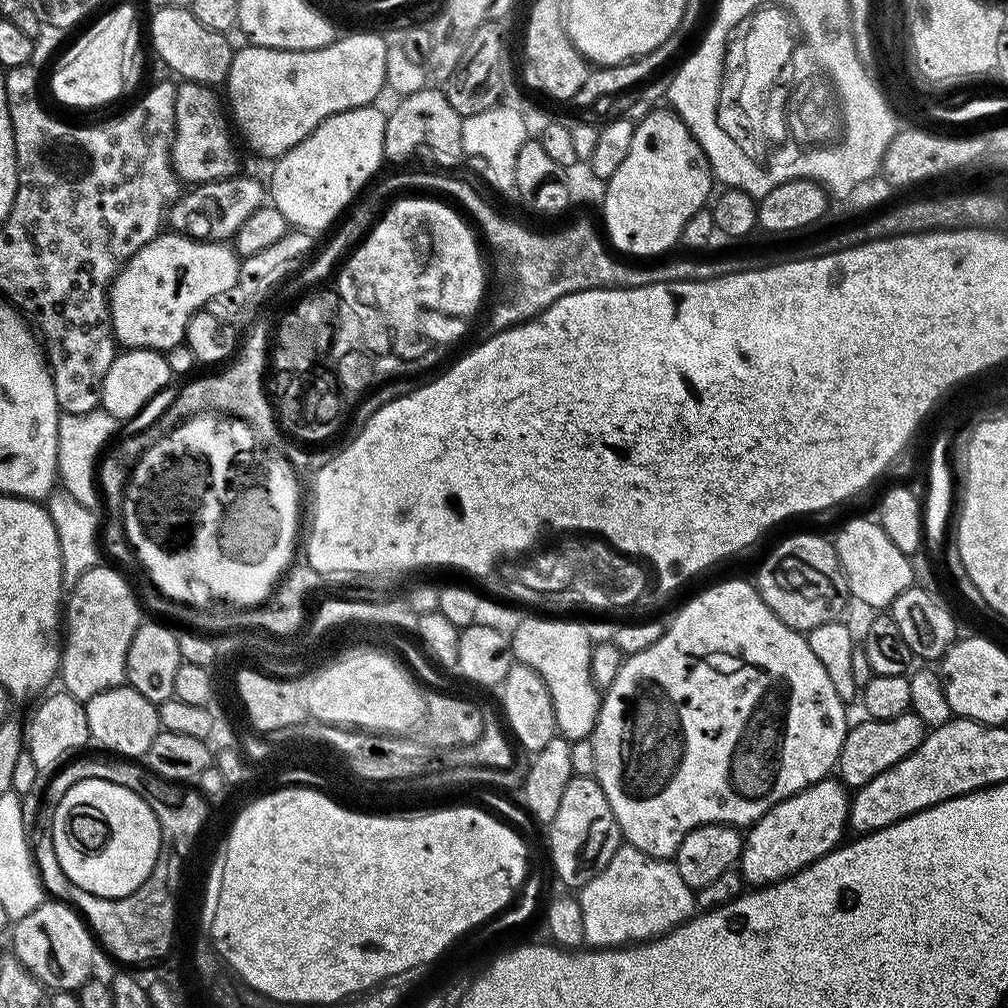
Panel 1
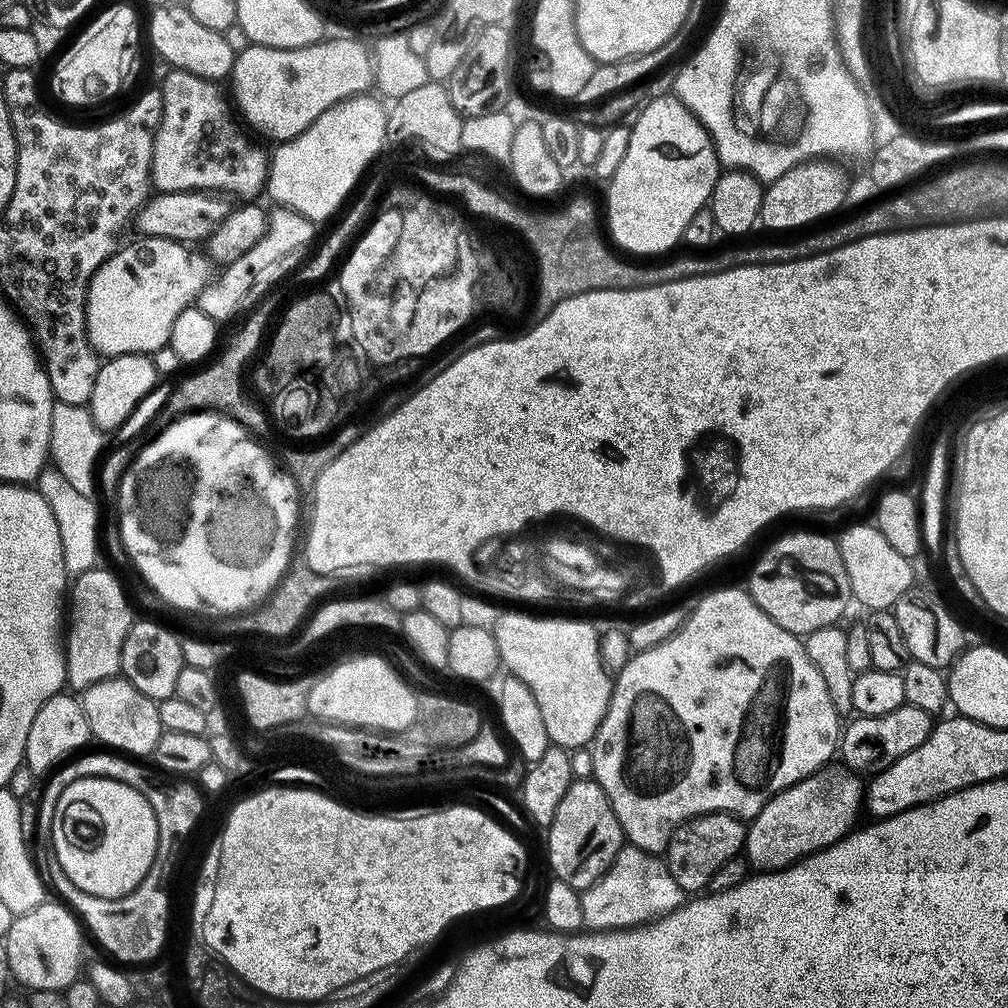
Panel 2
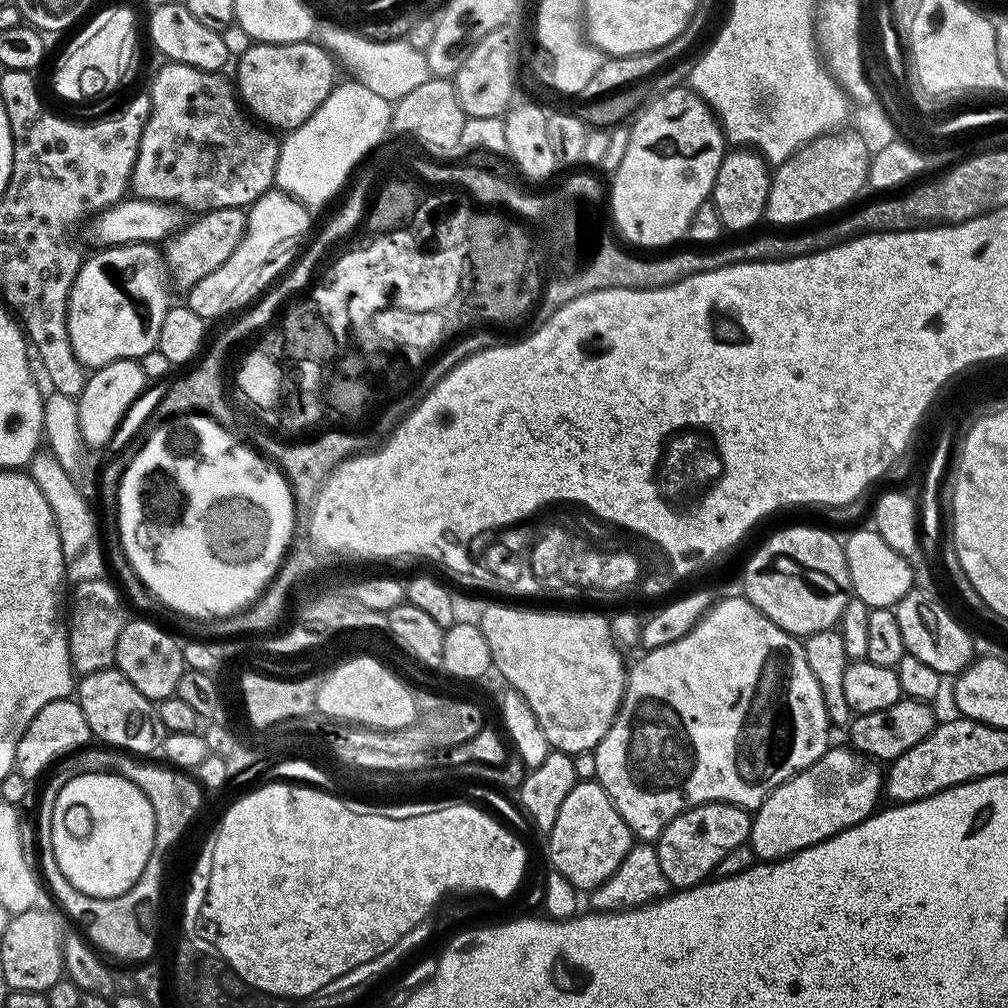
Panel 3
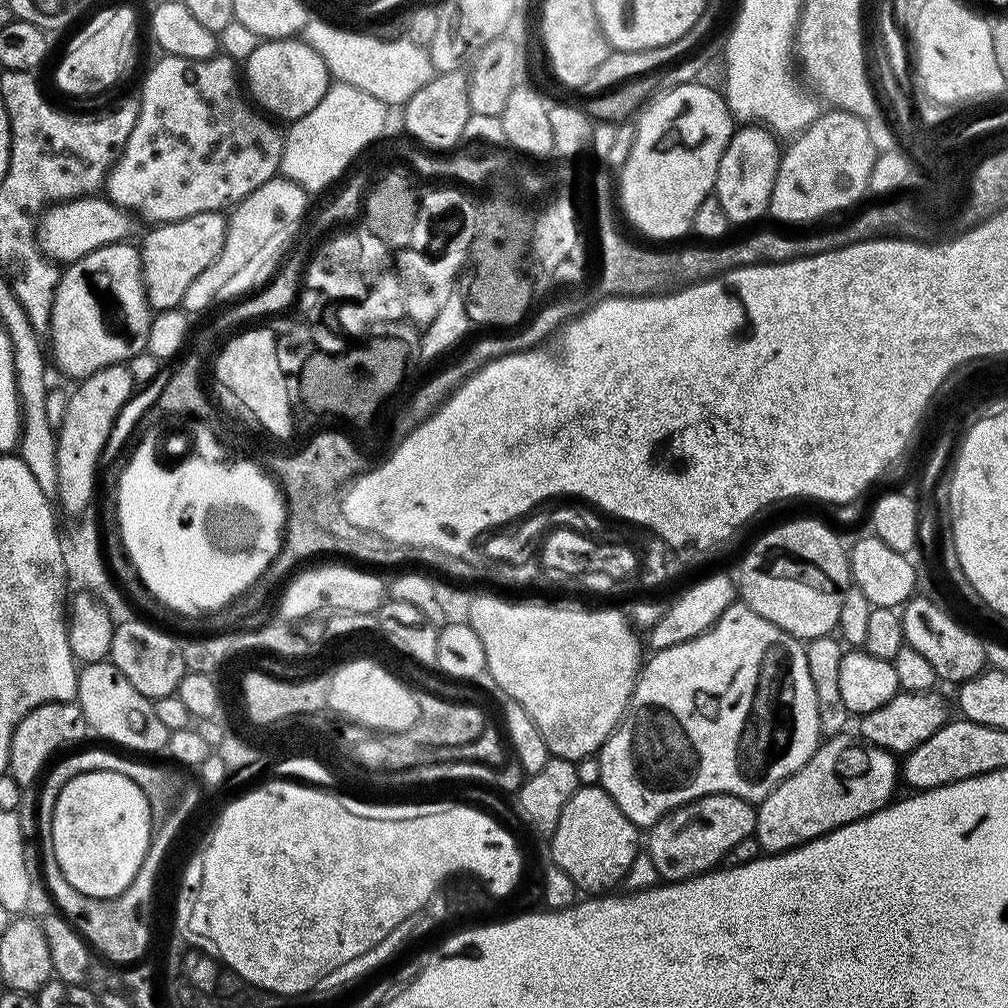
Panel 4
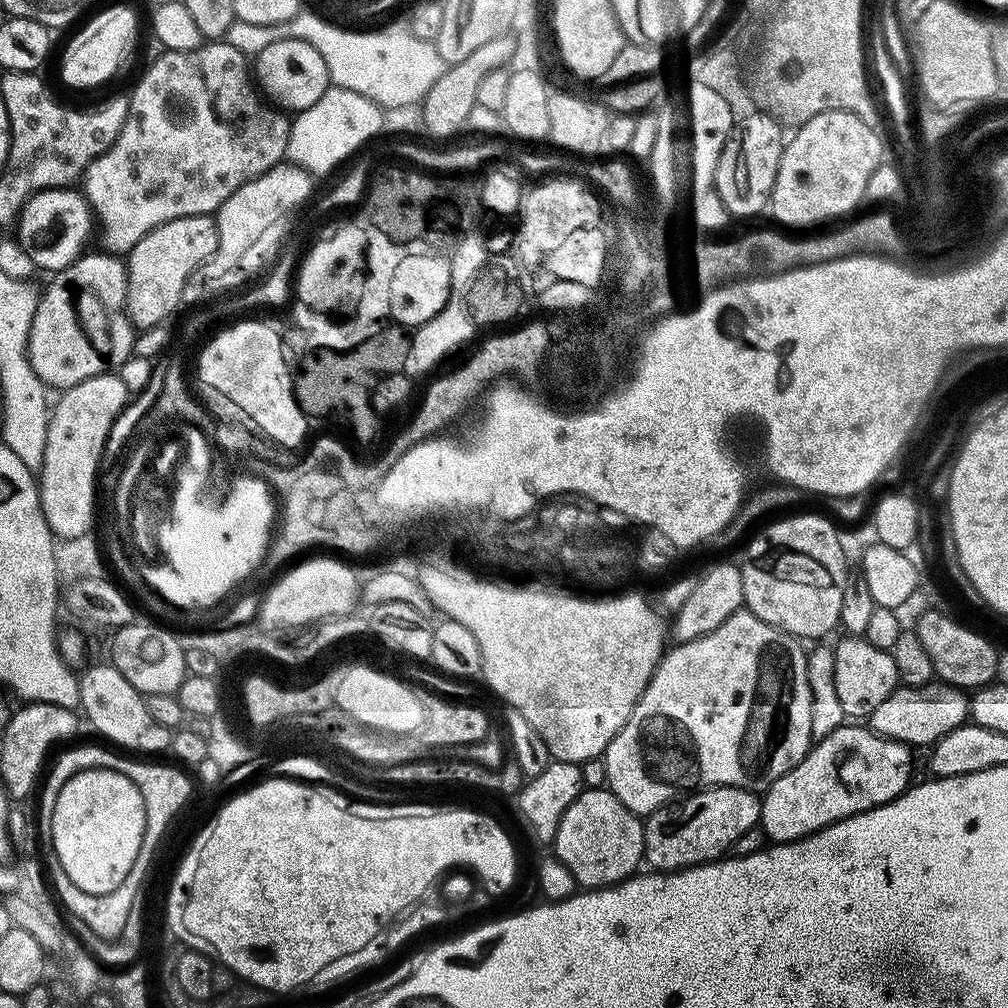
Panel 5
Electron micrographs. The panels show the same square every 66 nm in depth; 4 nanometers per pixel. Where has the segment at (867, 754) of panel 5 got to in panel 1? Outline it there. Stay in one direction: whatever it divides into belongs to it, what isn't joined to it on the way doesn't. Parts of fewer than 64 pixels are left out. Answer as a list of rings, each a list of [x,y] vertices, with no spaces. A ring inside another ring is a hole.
[[[836,778],[814,782],[814,786],[778,802],[778,806],[771,808],[758,823],[747,829],[738,865],[745,885],[776,884],[839,848],[848,828],[849,803],[849,789]]]

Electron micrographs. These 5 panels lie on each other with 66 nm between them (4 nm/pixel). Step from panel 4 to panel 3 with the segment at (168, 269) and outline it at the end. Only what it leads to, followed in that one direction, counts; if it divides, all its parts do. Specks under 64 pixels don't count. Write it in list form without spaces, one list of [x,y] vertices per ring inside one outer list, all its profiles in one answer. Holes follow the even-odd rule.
[[[215,208],[199,215],[193,222],[185,223],[179,232],[162,244],[162,255],[170,269],[171,279],[183,290],[191,290],[206,274],[217,274],[227,265],[240,247],[240,239],[248,226],[243,208]]]

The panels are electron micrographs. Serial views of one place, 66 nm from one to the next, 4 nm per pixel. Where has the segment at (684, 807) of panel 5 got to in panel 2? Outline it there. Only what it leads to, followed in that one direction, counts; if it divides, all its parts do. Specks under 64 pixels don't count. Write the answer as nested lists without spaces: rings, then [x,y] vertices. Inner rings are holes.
[[[711,812],[687,820],[672,833],[666,849],[666,863],[674,881],[678,882],[678,886],[686,894],[703,893],[710,878],[714,878],[718,866],[743,853],[745,835],[745,821],[729,812]]]

